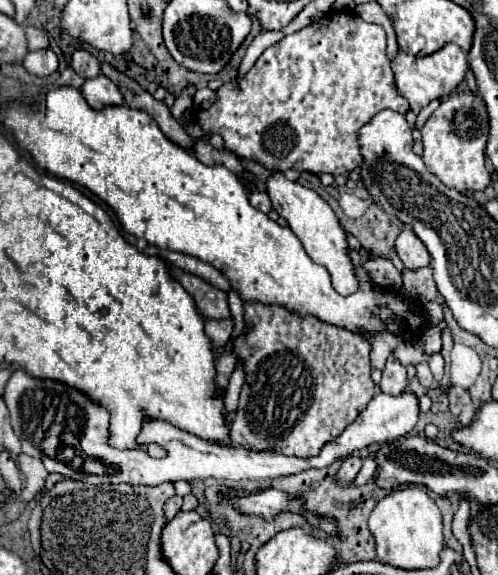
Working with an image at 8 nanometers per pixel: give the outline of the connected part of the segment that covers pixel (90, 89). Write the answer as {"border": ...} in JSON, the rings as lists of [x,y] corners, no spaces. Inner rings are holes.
{"border":[[[99,75],[95,79],[85,79],[85,83],[81,85],[81,93],[93,109],[123,103],[123,97],[121,97],[117,85],[111,79],[107,79],[105,75]]]}

